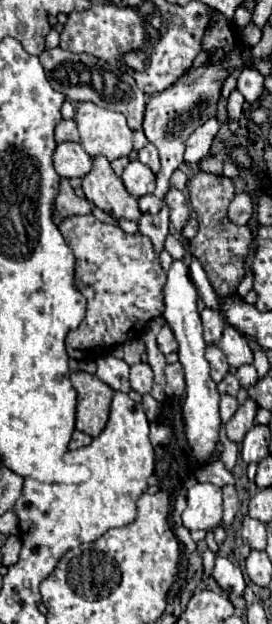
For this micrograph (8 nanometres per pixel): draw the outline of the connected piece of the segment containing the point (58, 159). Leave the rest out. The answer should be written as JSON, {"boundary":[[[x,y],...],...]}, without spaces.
{"boundary":[[[64,142],[56,146],[54,168],[64,178],[84,178],[92,170],[92,156],[88,156],[80,144]]]}

